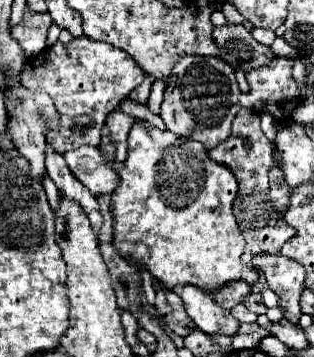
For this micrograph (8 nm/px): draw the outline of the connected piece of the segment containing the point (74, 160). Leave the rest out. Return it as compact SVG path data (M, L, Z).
M79 147L71 149L65 155L65 161L71 173L93 193L113 193L117 187L117 173L111 165L101 161L101 155L95 147Z

